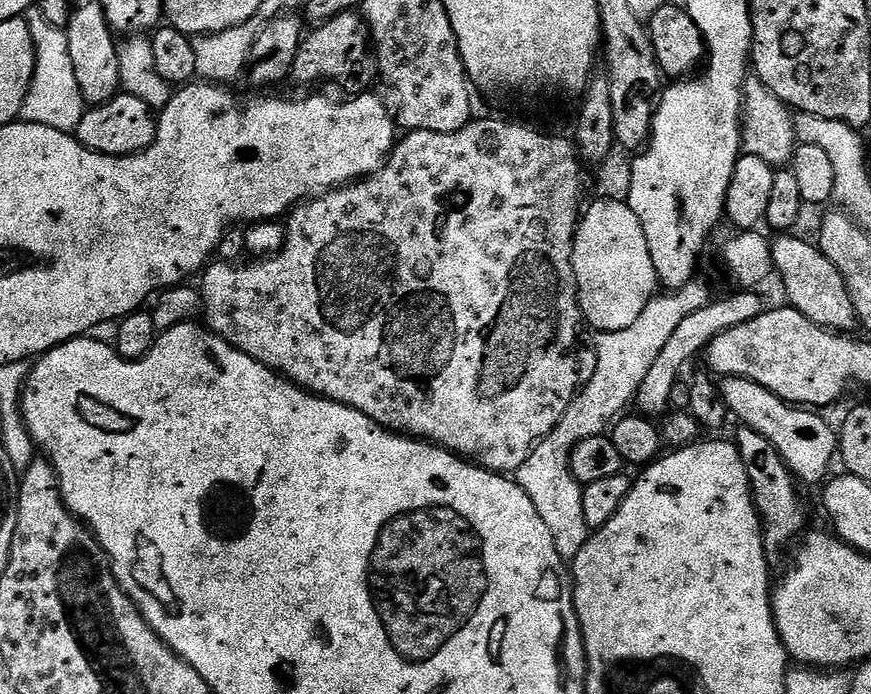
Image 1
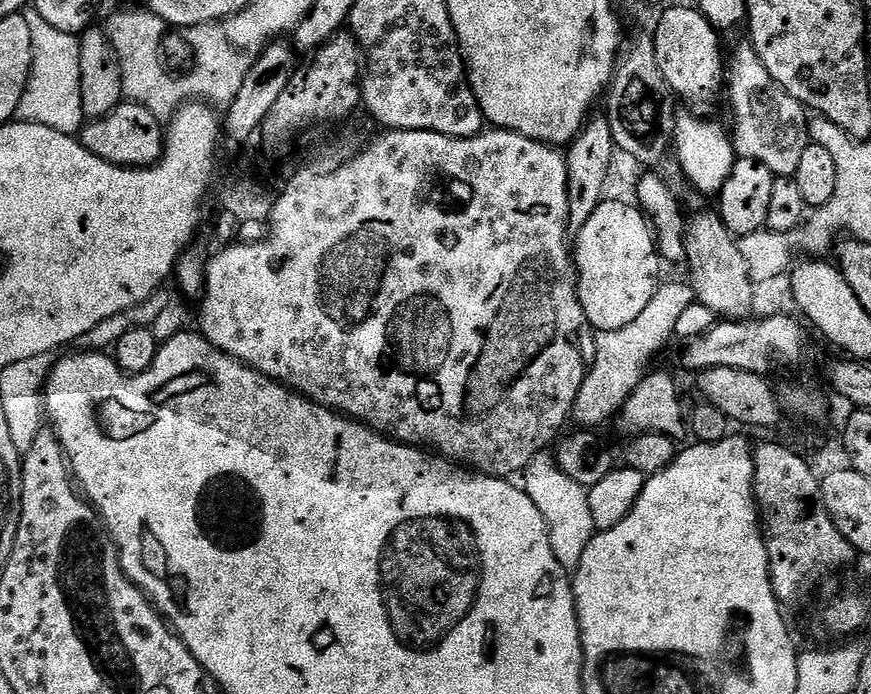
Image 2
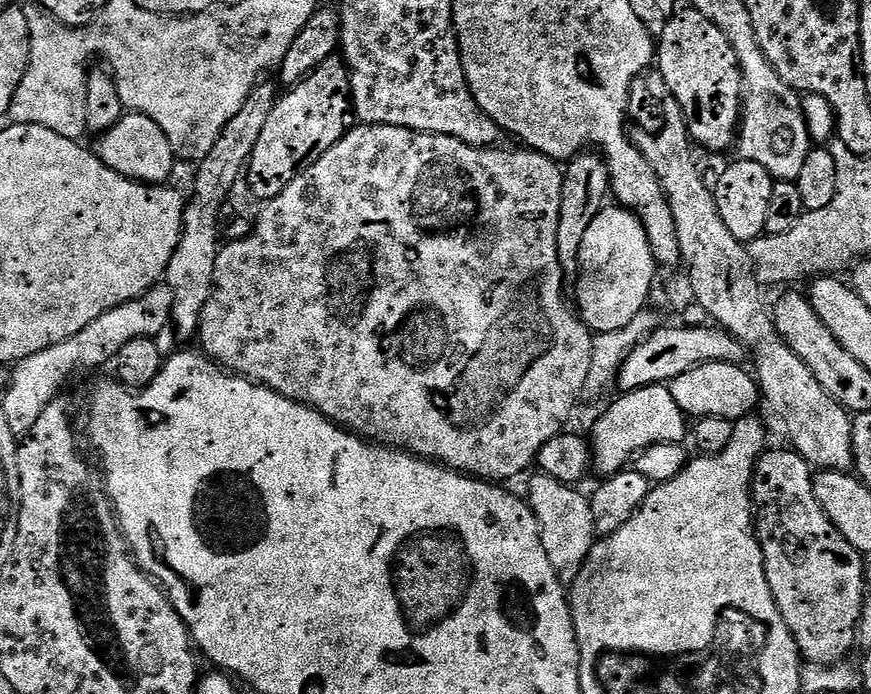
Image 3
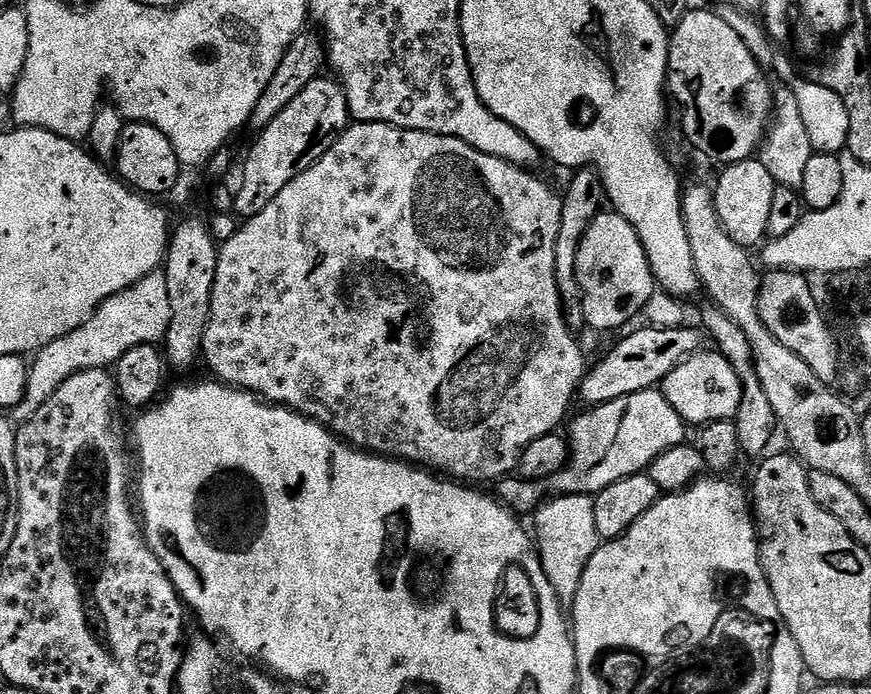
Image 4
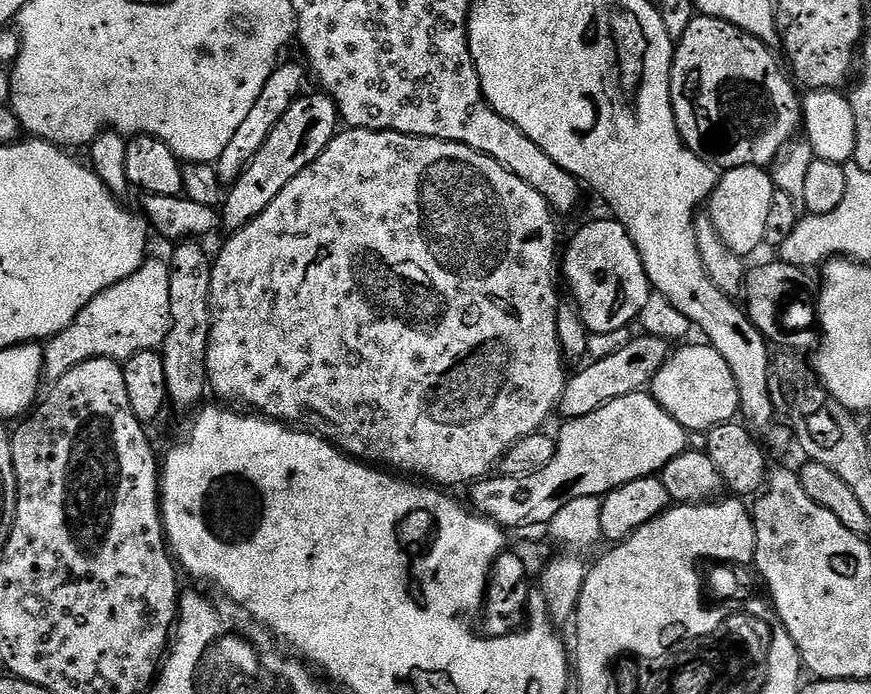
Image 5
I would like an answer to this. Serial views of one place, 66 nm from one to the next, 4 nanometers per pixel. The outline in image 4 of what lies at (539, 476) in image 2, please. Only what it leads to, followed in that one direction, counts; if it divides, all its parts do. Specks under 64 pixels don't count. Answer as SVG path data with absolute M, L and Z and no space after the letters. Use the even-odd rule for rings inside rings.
M552 496L536 509L534 519L534 544L546 578L560 601L571 602L578 594L578 586L582 586L582 574L590 558L594 558L602 543L594 522L594 499L592 496Z

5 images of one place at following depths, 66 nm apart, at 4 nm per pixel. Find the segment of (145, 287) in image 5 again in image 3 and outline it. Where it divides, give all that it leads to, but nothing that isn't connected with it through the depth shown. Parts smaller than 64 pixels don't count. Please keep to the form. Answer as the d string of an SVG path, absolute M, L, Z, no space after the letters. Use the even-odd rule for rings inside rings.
M167 282L158 283L133 300L106 310L102 318L94 318L94 322L90 322L86 330L78 330L74 338L66 338L66 342L52 344L46 350L38 350L38 354L30 354L30 358L16 361L2 400L10 430L17 438L27 436L34 422L42 418L42 410L46 410L46 406L50 406L50 402L61 395L60 387L67 382L68 376L84 372L87 368L111 365L118 350L122 350L126 342L134 342L134 338L155 338L160 331L171 325L173 306L174 294L170 294L170 286Z

